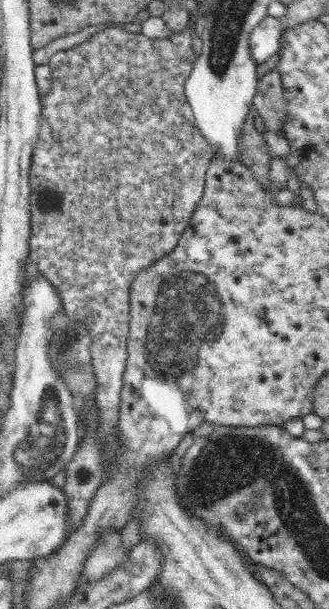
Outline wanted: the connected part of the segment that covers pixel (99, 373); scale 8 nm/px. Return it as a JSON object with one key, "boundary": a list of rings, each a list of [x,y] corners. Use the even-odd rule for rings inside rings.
{"boundary":[[[189,20],[188,26],[179,33],[174,33],[170,38],[160,38],[159,40],[144,37],[141,33],[130,33],[120,27],[109,27],[97,31],[90,35],[89,40],[82,44],[70,48],[70,50],[60,50],[56,52],[49,62],[51,69],[51,88],[48,92],[41,93],[41,114],[40,136],[36,146],[32,151],[32,160],[29,172],[29,207],[32,212],[32,222],[30,222],[29,254],[28,260],[38,267],[39,274],[45,276],[58,291],[63,304],[63,310],[67,315],[82,321],[88,325],[90,331],[90,354],[92,355],[91,366],[95,372],[97,386],[94,392],[95,419],[87,426],[85,439],[81,441],[74,453],[72,462],[66,467],[66,482],[63,486],[65,500],[67,500],[68,516],[68,537],[70,537],[80,525],[88,512],[90,501],[94,498],[97,488],[103,483],[104,469],[102,460],[106,458],[106,449],[100,449],[99,440],[112,440],[112,434],[119,430],[119,408],[121,402],[121,388],[123,387],[123,374],[128,356],[127,346],[130,332],[129,319],[129,300],[130,287],[135,274],[158,262],[164,255],[171,253],[178,244],[178,239],[182,236],[185,228],[191,222],[191,218],[196,210],[196,206],[203,197],[205,176],[209,163],[213,158],[208,141],[205,140],[198,127],[193,110],[188,104],[184,93],[184,86],[189,75],[192,74],[197,54],[192,50],[192,29],[194,20]]]}

